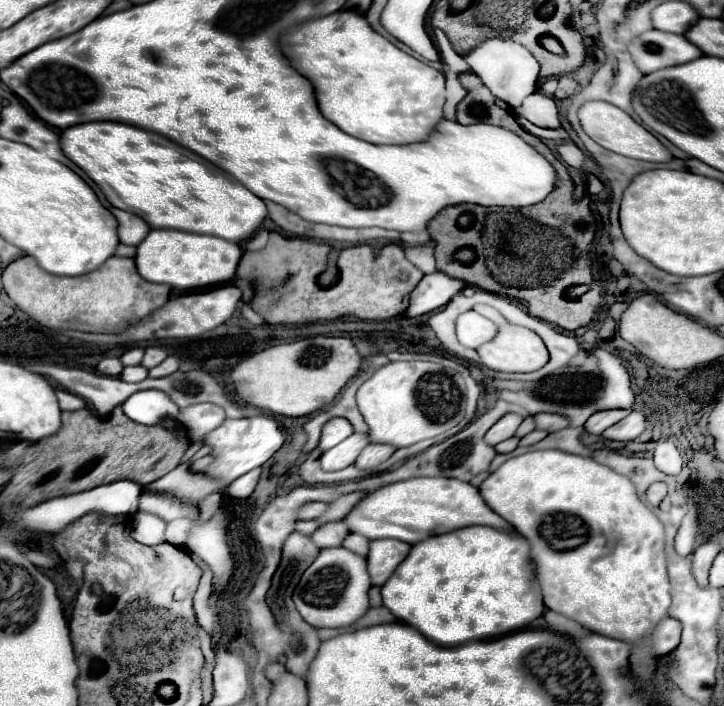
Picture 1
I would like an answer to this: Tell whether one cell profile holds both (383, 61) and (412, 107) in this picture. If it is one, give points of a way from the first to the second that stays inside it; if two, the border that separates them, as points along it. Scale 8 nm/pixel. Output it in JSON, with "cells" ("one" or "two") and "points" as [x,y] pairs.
{"cells":"one","points":[[387,91],[405,100]]}

